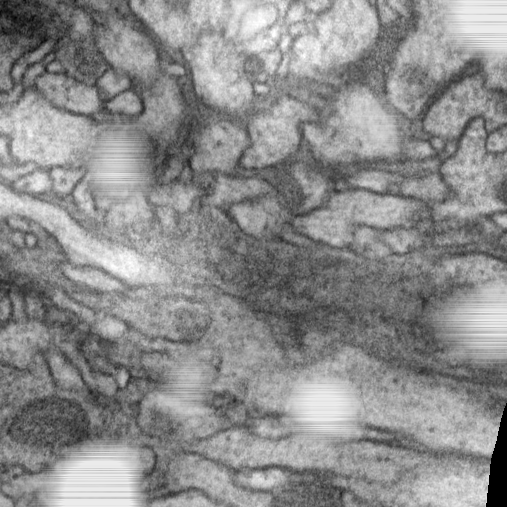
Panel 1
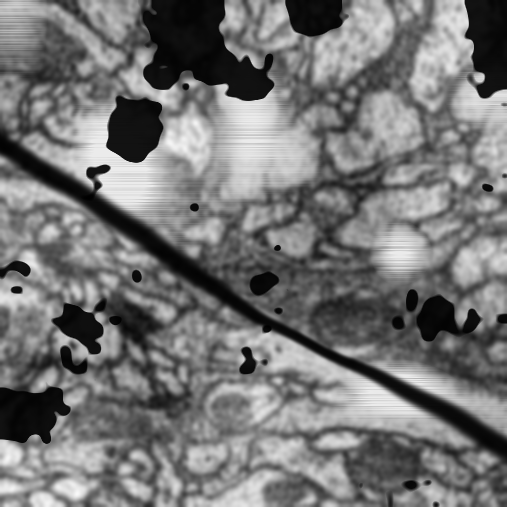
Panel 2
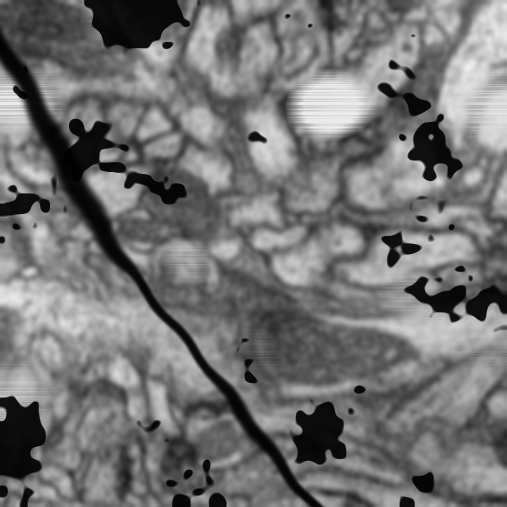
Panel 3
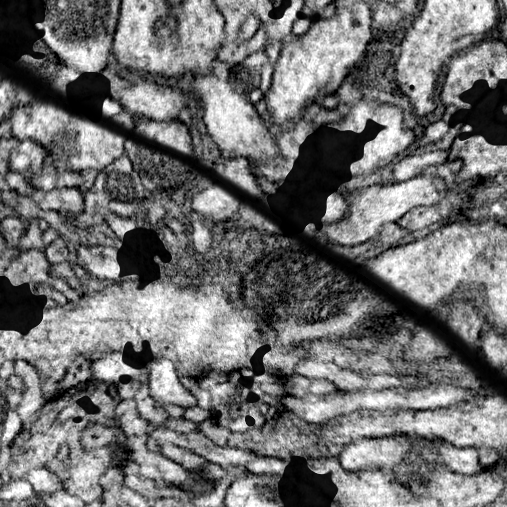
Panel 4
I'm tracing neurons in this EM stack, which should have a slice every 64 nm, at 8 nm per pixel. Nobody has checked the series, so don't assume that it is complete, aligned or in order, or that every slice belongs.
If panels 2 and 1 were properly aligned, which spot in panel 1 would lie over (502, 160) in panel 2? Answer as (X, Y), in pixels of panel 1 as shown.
(474, 183)

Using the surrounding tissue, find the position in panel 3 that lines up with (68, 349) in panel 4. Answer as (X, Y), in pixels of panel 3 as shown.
(91, 335)

